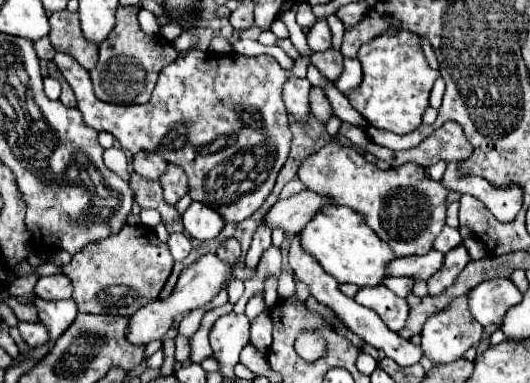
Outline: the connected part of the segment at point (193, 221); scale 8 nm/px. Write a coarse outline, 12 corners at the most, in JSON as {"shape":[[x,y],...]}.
{"shape":[[192,202],[182,224],[192,238],[212,240],[224,220]]}

